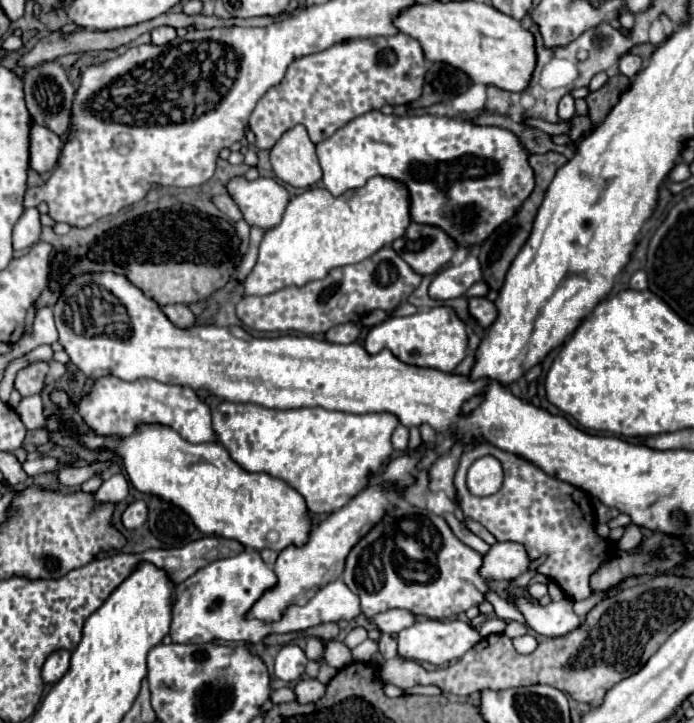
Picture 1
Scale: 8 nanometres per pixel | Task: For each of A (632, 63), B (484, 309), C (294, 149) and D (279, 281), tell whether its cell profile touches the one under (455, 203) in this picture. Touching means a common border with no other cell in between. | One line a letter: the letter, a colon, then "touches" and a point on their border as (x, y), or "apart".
A: apart
B: apart
C: touches (319, 164)
D: touches (366, 182)

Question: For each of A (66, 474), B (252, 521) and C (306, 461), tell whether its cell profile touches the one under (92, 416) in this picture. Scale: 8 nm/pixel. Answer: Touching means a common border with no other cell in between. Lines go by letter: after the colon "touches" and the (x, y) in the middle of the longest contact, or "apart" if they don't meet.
A: apart
B: touches (145, 423)
C: touches (212, 426)

